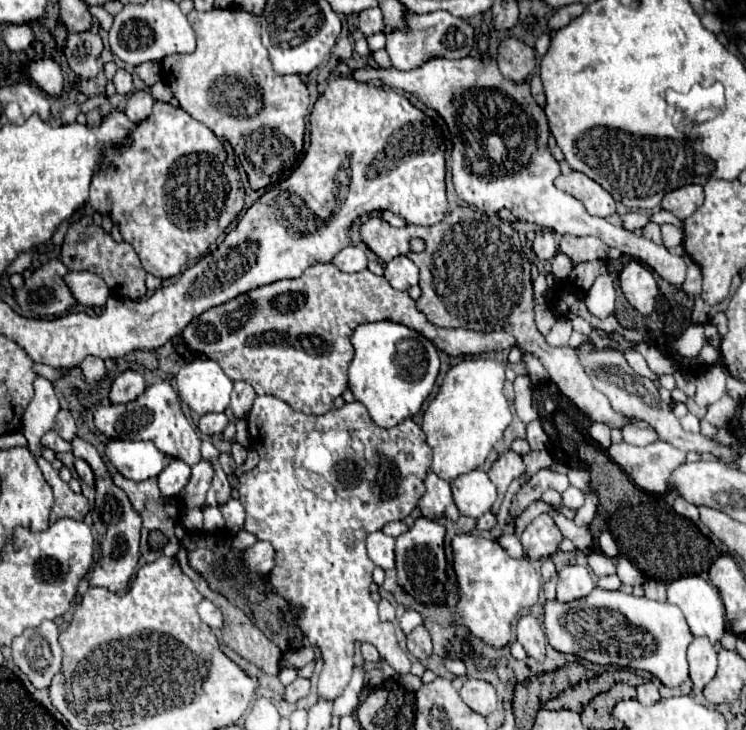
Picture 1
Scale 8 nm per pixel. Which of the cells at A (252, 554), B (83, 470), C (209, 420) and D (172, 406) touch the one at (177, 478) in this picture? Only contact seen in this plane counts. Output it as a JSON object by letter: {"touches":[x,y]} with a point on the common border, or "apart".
{"A":"apart","B":"apart","C":"apart","D":{"touches":[181,460]}}

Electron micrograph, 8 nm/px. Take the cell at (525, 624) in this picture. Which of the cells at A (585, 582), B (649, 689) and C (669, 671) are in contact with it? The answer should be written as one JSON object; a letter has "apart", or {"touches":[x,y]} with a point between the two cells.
{"A":"apart","B":"apart","C":{"touches":[544,634]}}

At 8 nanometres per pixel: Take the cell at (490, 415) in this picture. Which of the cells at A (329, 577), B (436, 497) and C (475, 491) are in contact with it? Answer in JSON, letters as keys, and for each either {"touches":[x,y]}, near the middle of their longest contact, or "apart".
{"A":{"touches":[428,444]},"B":{"touches":[439,476]},"C":{"touches":[466,473]}}

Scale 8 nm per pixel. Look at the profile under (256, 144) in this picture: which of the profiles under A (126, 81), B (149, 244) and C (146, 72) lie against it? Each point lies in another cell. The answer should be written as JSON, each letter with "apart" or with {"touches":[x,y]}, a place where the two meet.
{"A":"apart","B":{"touches":[199,121]},"C":{"touches":[160,70]}}

